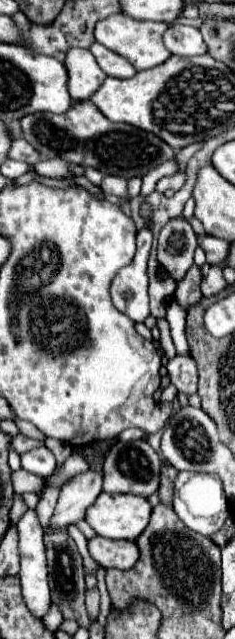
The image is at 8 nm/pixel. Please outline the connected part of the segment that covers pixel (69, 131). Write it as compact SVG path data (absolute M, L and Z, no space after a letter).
M91 101L75 103L67 115L51 115L51 113L33 113L21 119L23 139L27 139L33 149L45 157L61 157L71 165L95 167L105 175L121 175L125 179L139 177L149 173L153 167L171 159L175 151L157 135L137 129L127 123L109 121Z

